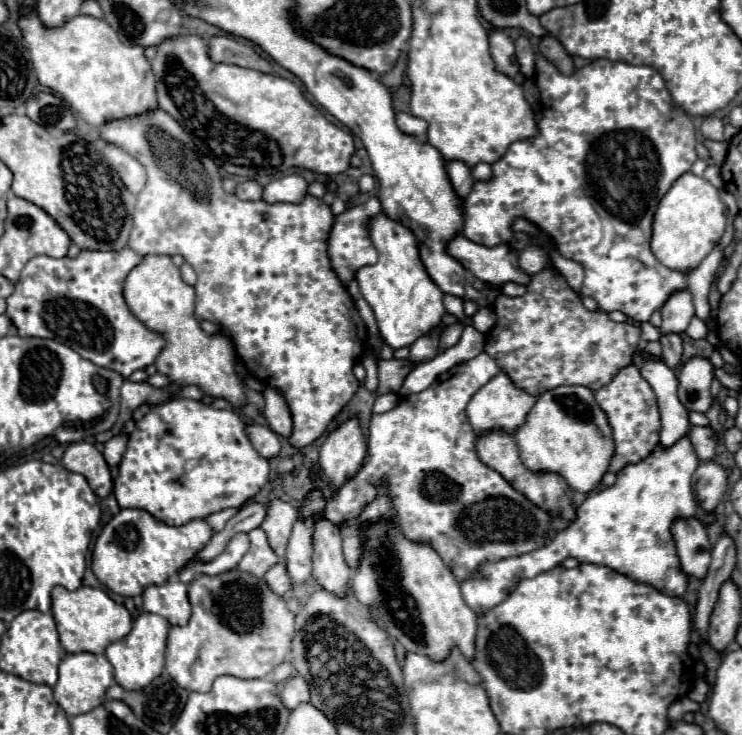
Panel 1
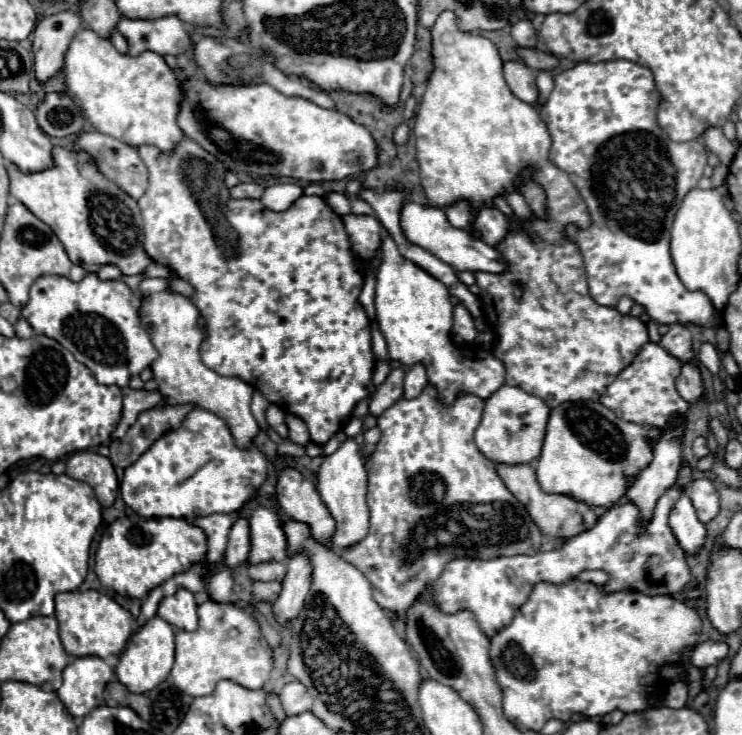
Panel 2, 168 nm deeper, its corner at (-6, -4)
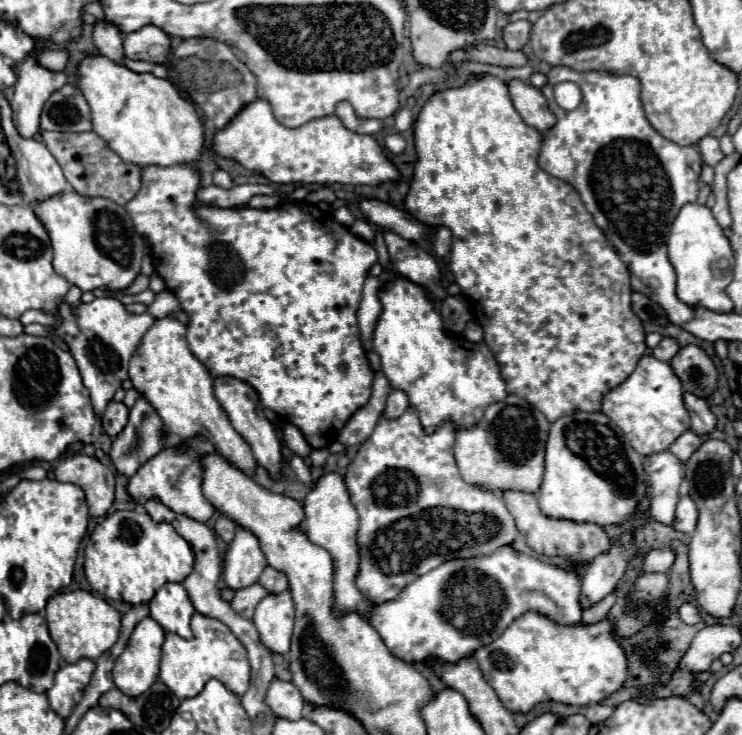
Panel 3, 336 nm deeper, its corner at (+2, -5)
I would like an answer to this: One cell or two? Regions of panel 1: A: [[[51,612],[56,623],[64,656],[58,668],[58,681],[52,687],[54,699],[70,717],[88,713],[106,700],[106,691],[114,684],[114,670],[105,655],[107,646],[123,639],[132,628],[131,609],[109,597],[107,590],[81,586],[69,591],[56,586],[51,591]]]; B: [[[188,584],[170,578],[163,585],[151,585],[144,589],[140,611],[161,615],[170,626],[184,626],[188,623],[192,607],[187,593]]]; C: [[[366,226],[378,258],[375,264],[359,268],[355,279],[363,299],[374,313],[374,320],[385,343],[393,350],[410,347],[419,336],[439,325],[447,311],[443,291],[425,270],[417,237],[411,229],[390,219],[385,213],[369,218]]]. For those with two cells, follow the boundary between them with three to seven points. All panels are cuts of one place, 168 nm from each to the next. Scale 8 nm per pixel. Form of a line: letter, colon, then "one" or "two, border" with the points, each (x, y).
A: two, border (65, 653), (87, 651), (104, 654)
B: one
C: one

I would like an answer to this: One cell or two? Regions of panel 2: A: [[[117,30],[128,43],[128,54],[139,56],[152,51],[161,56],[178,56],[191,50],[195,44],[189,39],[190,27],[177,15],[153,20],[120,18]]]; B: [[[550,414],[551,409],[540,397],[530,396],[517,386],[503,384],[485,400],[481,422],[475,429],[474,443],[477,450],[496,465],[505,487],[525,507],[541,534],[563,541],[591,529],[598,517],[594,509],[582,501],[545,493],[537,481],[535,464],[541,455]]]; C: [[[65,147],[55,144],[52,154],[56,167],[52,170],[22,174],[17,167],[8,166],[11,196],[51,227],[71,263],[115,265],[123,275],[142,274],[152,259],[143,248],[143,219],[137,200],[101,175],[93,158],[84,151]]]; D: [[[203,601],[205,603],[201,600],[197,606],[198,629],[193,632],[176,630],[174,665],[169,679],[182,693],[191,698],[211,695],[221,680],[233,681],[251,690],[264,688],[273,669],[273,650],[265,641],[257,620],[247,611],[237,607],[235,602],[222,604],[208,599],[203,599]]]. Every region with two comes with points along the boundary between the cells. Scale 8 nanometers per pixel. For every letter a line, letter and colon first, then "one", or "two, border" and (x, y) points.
A: one
B: two, border (534, 465), (515, 465), (496, 466)
C: one
D: one

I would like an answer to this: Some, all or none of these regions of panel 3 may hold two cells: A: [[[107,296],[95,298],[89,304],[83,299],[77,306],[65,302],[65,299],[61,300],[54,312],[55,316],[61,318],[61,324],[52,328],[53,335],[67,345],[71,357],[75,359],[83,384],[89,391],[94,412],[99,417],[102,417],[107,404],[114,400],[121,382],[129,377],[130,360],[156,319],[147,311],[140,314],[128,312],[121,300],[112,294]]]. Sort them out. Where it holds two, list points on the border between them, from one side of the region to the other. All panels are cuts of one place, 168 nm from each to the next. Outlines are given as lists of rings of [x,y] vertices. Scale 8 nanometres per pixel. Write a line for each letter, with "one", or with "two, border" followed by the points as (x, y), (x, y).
A: one

